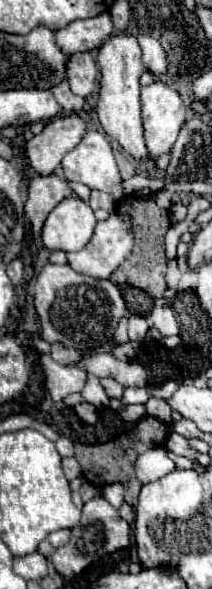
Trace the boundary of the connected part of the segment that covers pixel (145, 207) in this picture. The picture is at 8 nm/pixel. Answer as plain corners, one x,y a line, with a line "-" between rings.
126,197
118,203
118,211
130,213
134,219
134,233
136,233
136,245
130,257
110,275
110,281
116,285
128,283
132,287
138,287
146,291
152,299
160,299
166,289
166,257
164,257
164,233
170,227
170,215
166,209
158,207
154,201
142,201
138,197

